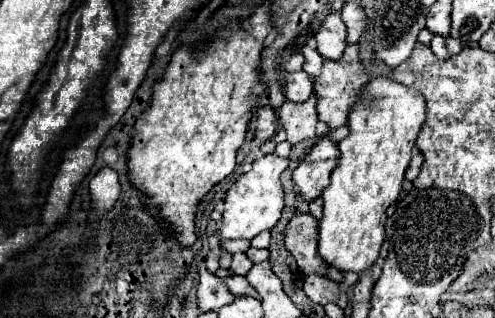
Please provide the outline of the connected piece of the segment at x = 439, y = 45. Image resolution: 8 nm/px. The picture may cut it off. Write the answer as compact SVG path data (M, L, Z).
M433 35L430 45L433 53L435 53L437 57L441 57L441 59L447 59L451 56L445 47L445 39L443 39L441 35Z

